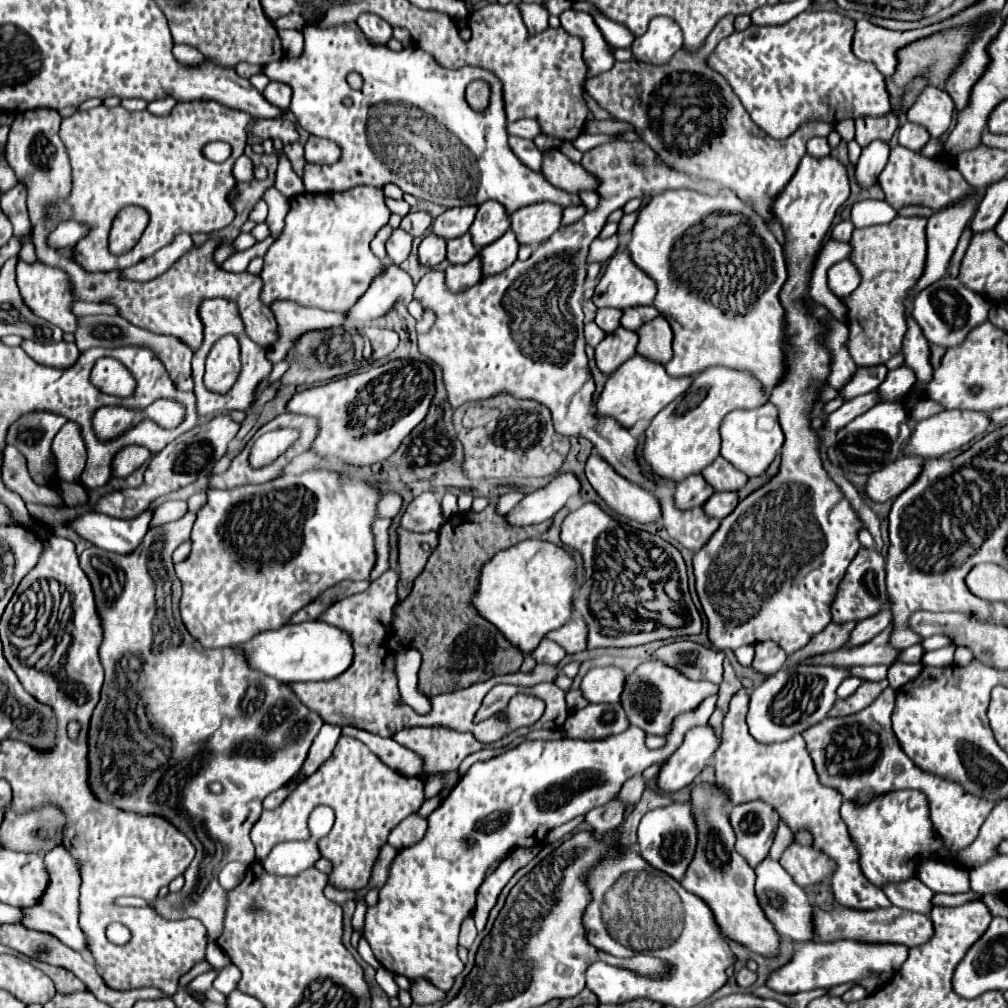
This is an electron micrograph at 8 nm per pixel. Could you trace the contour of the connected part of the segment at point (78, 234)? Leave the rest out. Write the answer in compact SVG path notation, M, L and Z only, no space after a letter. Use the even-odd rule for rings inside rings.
M62 222L58 224L50 236L48 236L48 244L50 248L66 248L66 246L74 246L74 242L78 242L78 238L82 238L86 234L86 226L78 224L78 222Z

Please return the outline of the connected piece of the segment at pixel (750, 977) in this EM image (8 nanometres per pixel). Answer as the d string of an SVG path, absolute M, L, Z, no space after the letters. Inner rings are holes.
M744 966L744 968L736 974L736 982L738 982L740 986L744 986L744 988L750 988L750 986L756 982L756 974Z

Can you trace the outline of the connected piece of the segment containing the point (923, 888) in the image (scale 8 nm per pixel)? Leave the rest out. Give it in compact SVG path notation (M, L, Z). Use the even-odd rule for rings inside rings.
M912 878L910 882L902 882L902 886L884 886L882 890L894 906L910 912L928 914L934 906L932 904L934 892L926 884L922 884L918 878Z

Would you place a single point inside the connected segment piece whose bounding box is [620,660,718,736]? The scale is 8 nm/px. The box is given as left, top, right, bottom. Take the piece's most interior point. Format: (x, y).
(671, 693)

